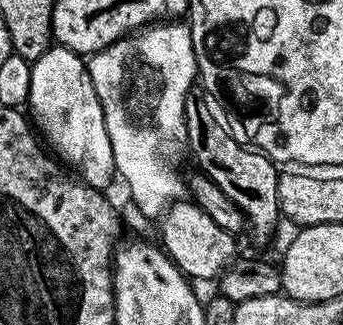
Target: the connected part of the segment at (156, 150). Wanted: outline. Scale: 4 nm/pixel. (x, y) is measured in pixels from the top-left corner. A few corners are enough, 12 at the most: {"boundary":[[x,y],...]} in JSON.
{"boundary":[[191,28],[90,55],[118,177],[158,219],[185,194]]}

